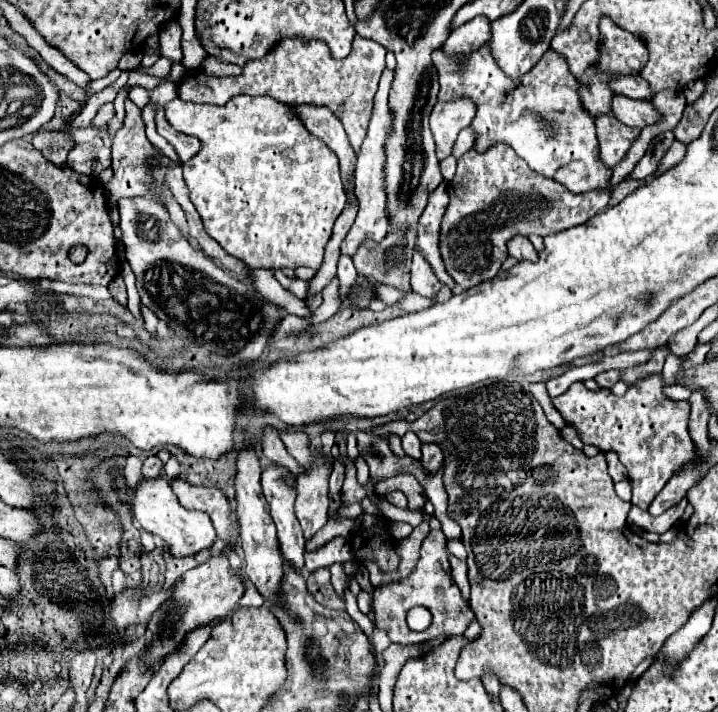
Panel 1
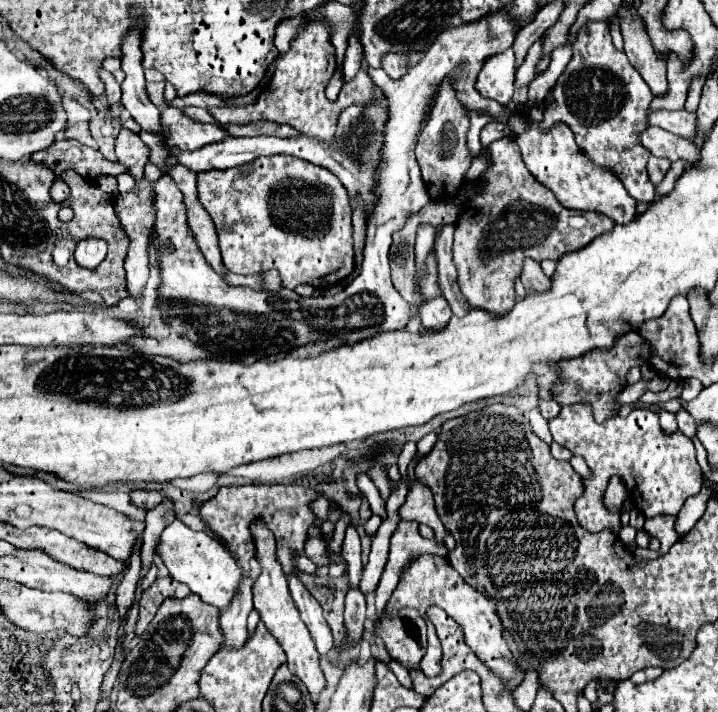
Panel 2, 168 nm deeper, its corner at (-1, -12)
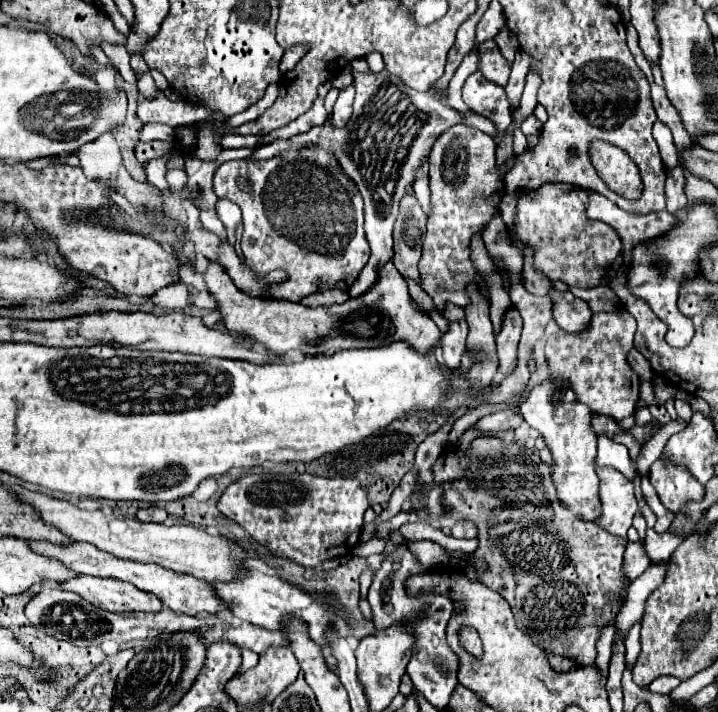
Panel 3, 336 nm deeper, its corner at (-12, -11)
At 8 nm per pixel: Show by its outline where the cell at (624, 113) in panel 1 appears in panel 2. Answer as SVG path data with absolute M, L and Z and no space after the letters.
M647 126L639 134L639 140L653 156L661 156L671 162L683 158L687 166L691 166L699 160L699 148L691 140L681 140L681 136L673 136L671 132L665 132L661 128Z

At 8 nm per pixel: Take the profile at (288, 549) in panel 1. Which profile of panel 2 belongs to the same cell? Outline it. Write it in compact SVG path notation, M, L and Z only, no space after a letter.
M291 568L287 572L287 582L289 582L289 590L291 590L291 598L295 600L295 606L301 612L301 620L305 622L305 626L309 628L315 648L321 656L327 656L333 650L333 636L331 630L323 618L323 610L319 606L319 602L307 592L307 588L303 586L303 582L297 576L297 568Z

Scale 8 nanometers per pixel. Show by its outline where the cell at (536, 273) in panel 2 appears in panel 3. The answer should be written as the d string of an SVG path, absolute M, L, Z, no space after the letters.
M552 289L548 293L554 301L554 321L566 331L566 333L576 333L584 331L584 327L592 319L592 311L586 301L574 297L570 291L556 291Z

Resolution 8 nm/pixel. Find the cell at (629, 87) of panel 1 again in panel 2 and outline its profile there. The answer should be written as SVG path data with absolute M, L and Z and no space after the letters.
M651 110L647 112L647 122L651 126L659 126L665 128L681 138L695 138L695 114L683 110L677 112L669 112L669 110Z

